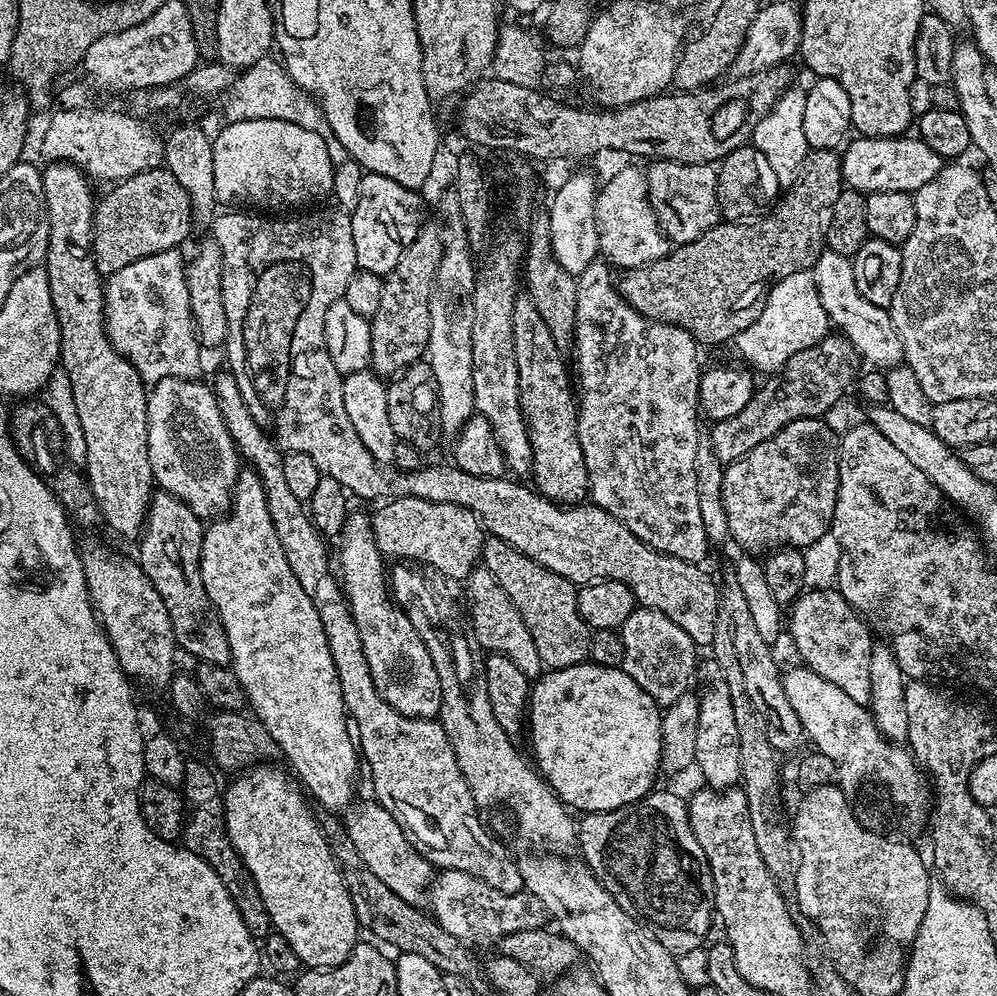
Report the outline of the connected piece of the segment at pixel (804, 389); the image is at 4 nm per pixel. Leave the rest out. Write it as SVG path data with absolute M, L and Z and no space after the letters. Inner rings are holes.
M829 334L819 341L814 347L807 347L806 350L799 351L790 358L789 362L781 368L780 374L776 379L774 386L768 384L753 393L752 398L743 410L738 410L738 414L734 414L734 418L726 418L725 420L717 420L711 425L712 437L710 443L716 457L719 458L721 464L727 466L733 464L735 460L741 460L746 454L750 454L750 450L761 445L762 442L768 441L778 432L784 429L790 422L800 420L802 417L814 417L816 419L825 417L845 394L846 390L853 387L858 376L856 366L859 366L860 359L856 352L856 348L848 339L839 334Z

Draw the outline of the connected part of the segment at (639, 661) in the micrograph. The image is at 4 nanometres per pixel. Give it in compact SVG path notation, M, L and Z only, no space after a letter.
M637 606L625 624L618 629L618 633L625 643L624 672L630 674L630 678L634 678L634 682L638 682L638 686L642 686L642 690L646 690L646 694L650 694L650 698L654 698L654 702L660 705L661 709L669 708L674 702L678 702L678 698L682 698L684 692L689 691L688 679L691 676L693 679L698 672L698 646L692 641L690 634L686 634L686 630L678 626L678 622L670 622L666 614L653 608Z

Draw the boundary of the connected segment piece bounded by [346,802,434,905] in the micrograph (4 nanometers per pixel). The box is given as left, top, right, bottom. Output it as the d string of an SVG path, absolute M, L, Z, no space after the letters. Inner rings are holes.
M369 802L361 812L354 813L346 820L346 827L350 842L354 842L354 850L362 854L362 862L366 862L372 873L385 886L390 886L398 898L414 905L419 905L425 899L434 879L433 861L413 843L404 827L383 806Z

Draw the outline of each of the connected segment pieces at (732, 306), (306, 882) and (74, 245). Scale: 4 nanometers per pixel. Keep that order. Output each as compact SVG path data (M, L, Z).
M830 148L809 150L794 186L786 189L773 203L777 204L769 210L768 216L761 215L756 218L761 220L753 219L751 222L721 222L706 230L702 238L673 247L666 256L640 268L627 269L621 275L624 277L618 280L620 297L647 320L685 328L701 345L735 341L736 336L742 334L758 314L762 314L768 291L782 282L782 278L811 269L821 252L825 251L826 229L834 214L834 202L838 202L838 194L846 187L841 159L841 153Z
M268 762L257 764L237 775L233 779L237 780L229 788L223 789L224 821L228 827L228 837L242 868L244 864L245 870L252 875L251 883L258 890L270 914L273 929L286 938L286 942L290 942L301 965L305 969L333 968L346 962L358 942L354 902L350 902L350 894L336 864L332 847L320 829L317 813L308 809L309 801L301 785L283 767L272 767L276 766Z
M52 162L43 169L44 193L48 207L50 234L43 268L50 278L50 299L54 302L54 314L58 314L60 327L59 367L67 372L74 394L75 409L86 438L86 458L82 467L88 485L100 508L103 523L109 524L120 536L139 537L144 519L148 517L148 505L152 502L154 481L148 453L148 393L144 379L134 366L114 346L104 329L104 286L92 257L92 215L96 212L97 197L92 197L93 185L83 170L75 164Z

